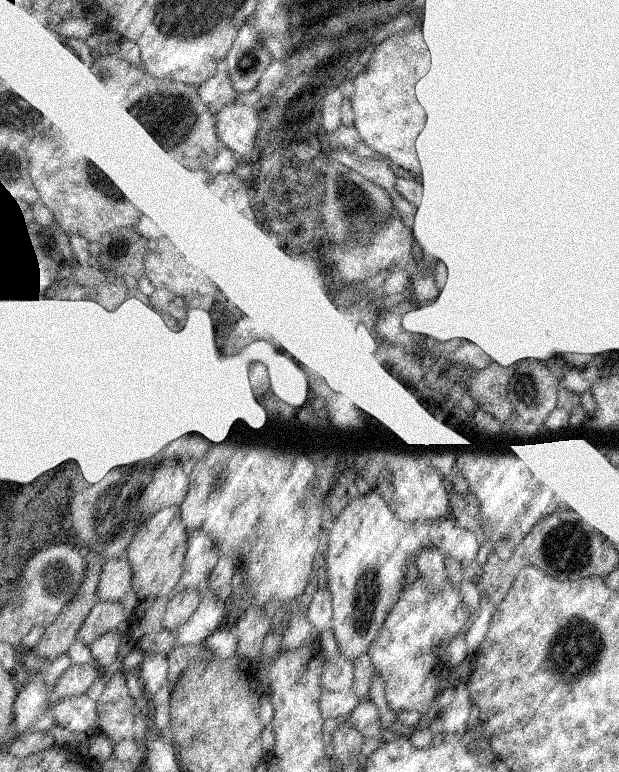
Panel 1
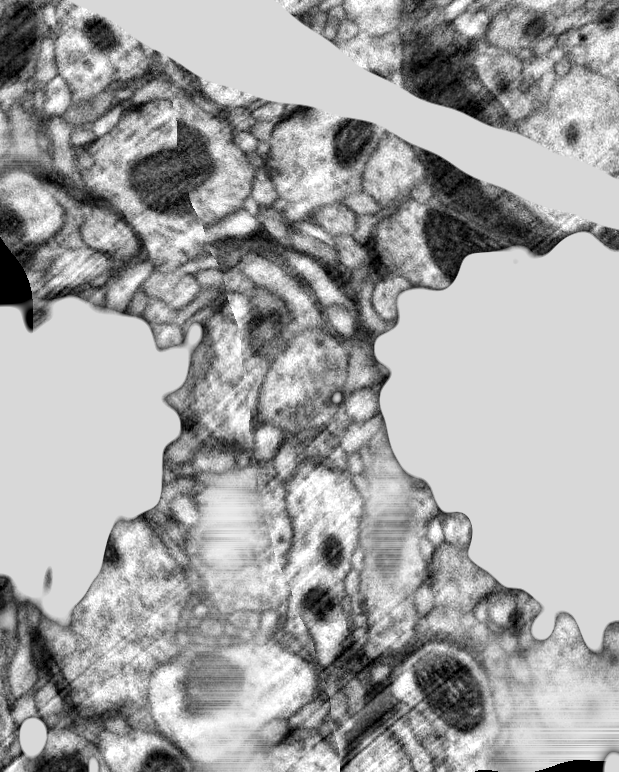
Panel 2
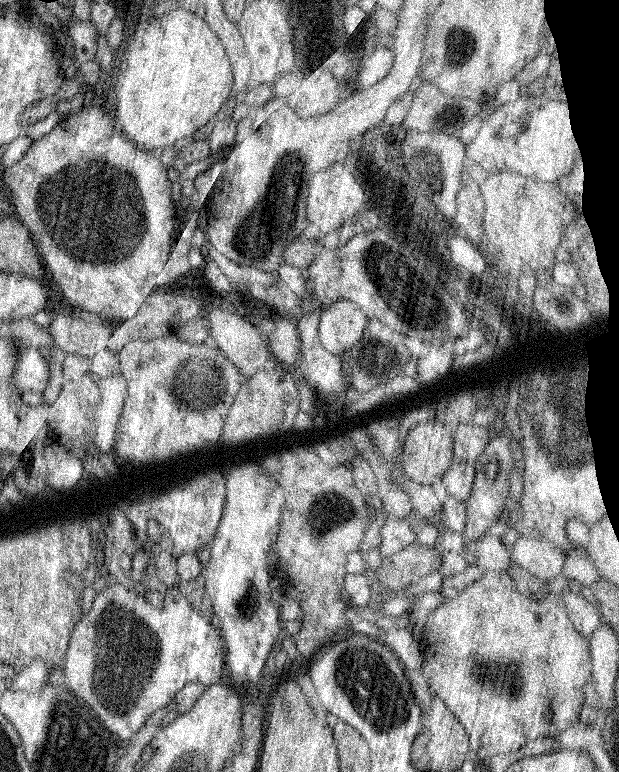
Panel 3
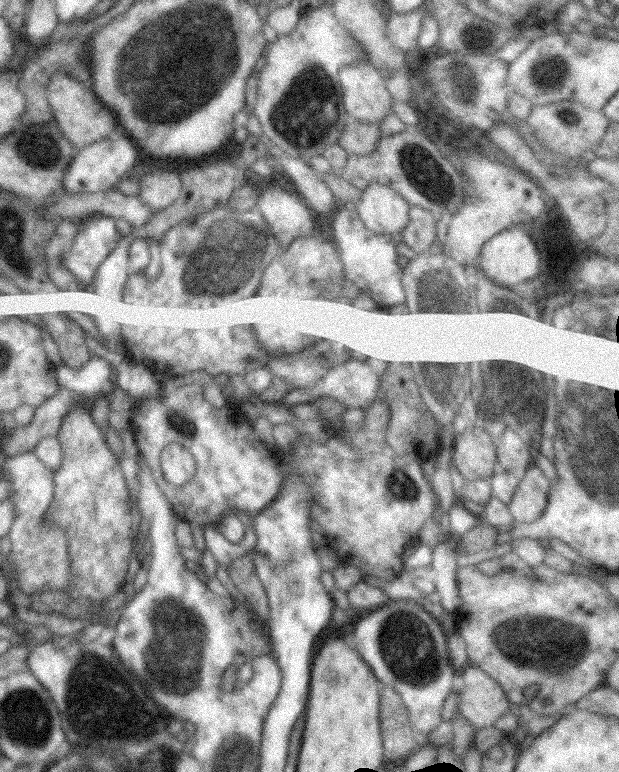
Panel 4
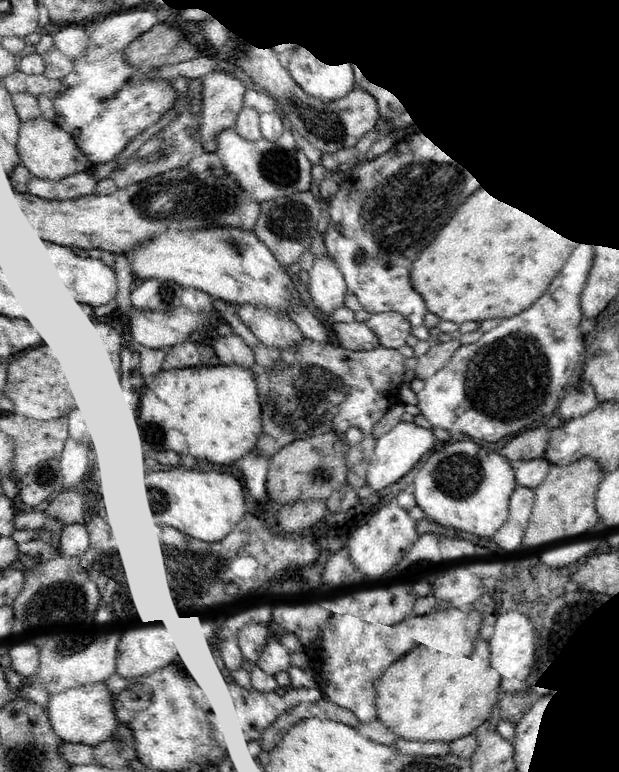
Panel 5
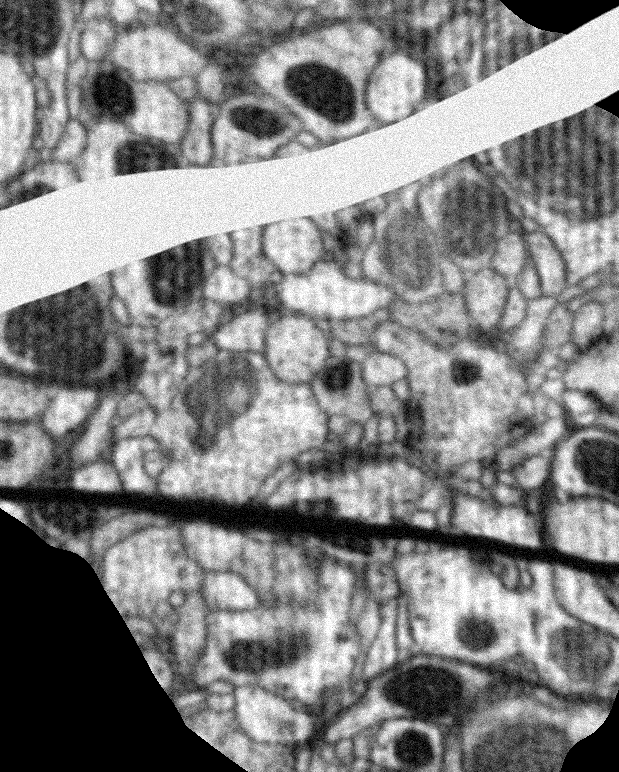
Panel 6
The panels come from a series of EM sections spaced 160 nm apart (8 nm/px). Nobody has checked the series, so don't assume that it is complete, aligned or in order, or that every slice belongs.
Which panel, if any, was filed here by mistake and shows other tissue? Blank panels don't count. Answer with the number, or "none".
5

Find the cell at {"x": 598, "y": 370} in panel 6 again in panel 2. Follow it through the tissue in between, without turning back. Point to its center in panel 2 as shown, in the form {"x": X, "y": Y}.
{"x": 593, "y": 669}

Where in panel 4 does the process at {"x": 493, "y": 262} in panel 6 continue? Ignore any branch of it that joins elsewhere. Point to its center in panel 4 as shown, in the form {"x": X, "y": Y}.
{"x": 515, "y": 454}

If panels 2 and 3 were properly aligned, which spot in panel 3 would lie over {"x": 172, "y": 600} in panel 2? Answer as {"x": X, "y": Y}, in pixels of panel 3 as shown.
{"x": 90, "y": 543}

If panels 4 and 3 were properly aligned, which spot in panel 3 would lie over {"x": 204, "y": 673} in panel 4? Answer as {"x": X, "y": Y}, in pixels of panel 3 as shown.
{"x": 145, "y": 699}

